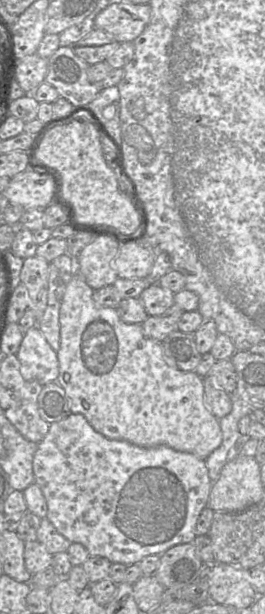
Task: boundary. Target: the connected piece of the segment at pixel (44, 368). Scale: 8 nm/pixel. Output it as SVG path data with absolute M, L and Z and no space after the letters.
M37 326L24 333L16 356L24 379L37 381L42 386L57 381L59 376L57 352L52 349Z

